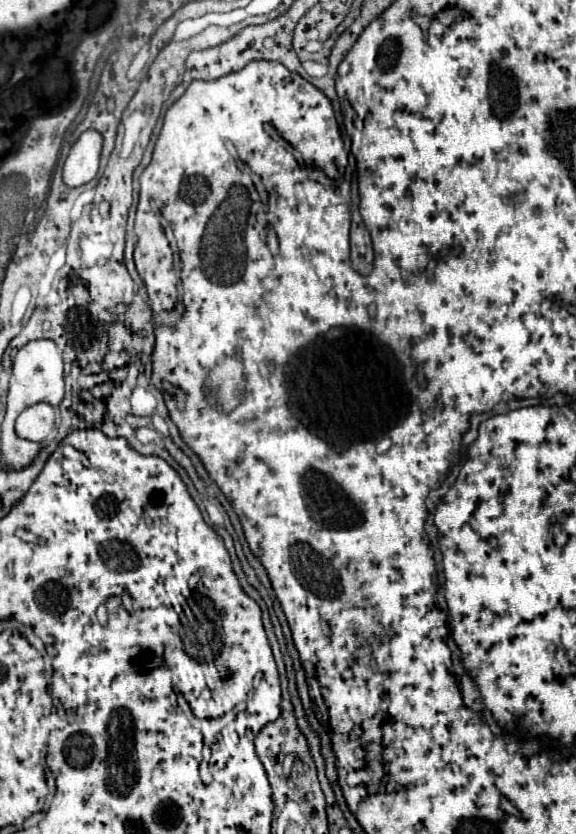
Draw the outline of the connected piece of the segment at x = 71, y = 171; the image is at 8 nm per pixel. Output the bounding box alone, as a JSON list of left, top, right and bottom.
[63,130,103,188]

